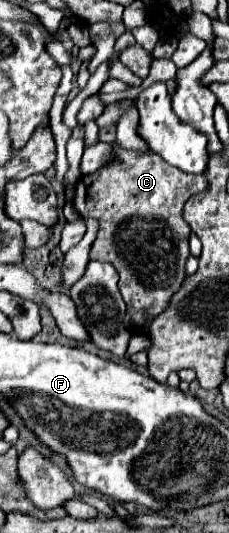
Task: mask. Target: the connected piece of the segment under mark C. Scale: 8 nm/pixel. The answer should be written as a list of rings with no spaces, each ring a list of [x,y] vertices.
[[[114,146],[118,164],[100,168],[88,176],[86,200],[80,204],[80,180],[76,182],[76,212],[82,218],[96,218],[100,228],[90,250],[90,260],[112,264],[120,274],[120,292],[128,306],[126,322],[130,328],[146,328],[146,324],[160,314],[172,294],[186,278],[186,258],[190,226],[182,218],[186,200],[206,190],[206,180],[200,174],[186,174],[172,168],[156,152],[128,152]]]

